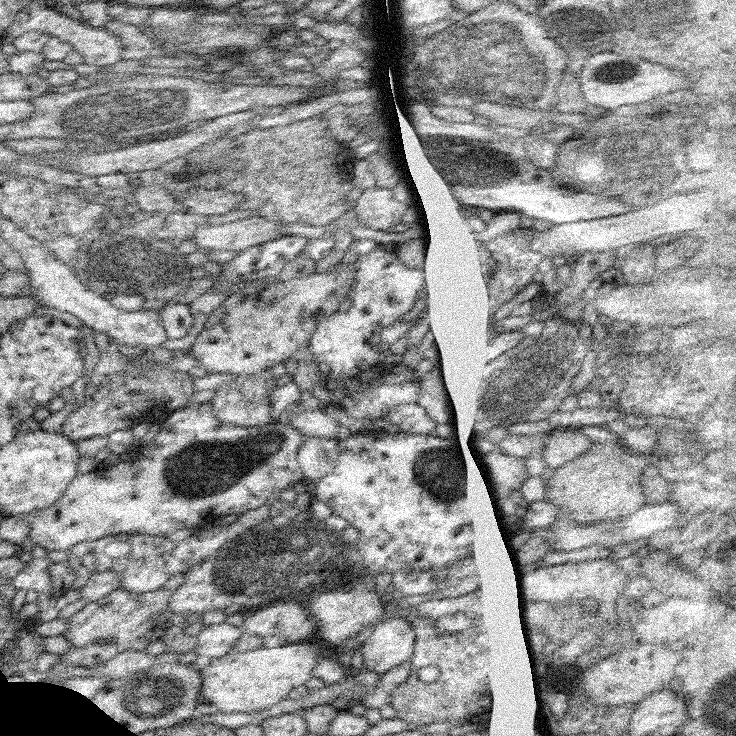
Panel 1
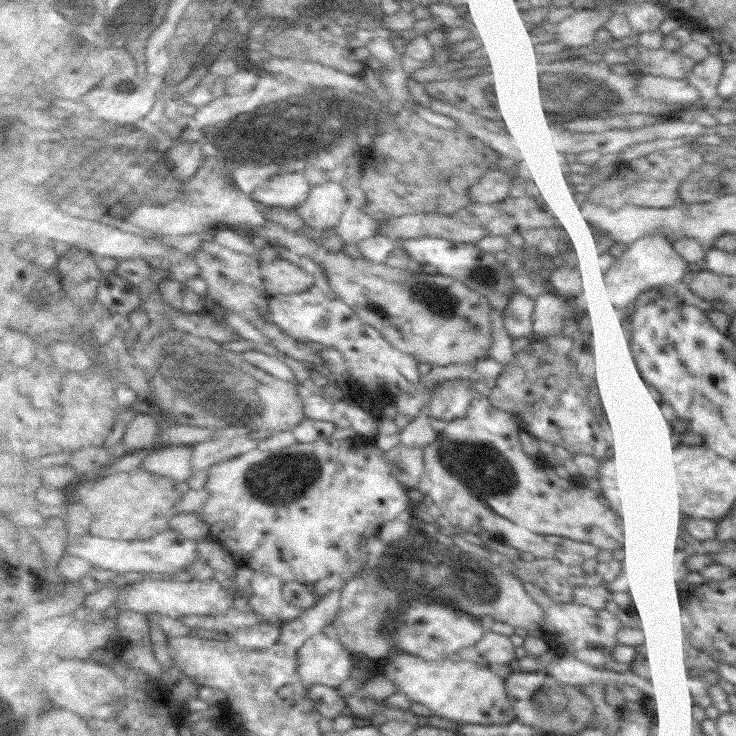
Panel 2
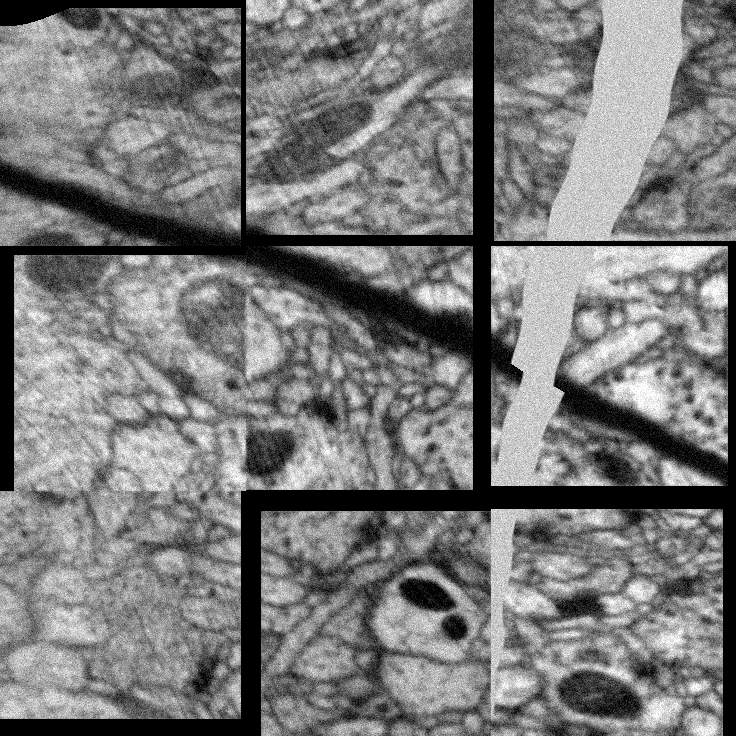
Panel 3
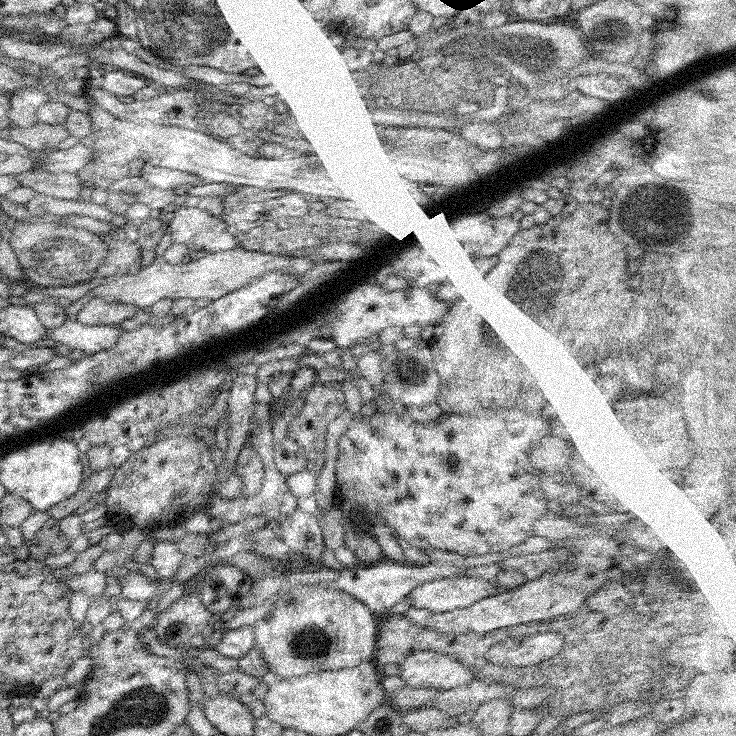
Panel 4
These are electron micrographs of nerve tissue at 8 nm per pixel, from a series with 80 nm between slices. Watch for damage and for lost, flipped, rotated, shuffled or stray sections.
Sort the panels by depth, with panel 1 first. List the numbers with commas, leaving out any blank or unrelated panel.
1, 2, 3, 4

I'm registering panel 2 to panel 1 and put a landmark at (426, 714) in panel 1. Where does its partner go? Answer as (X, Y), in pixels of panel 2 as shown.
(288, 730)

